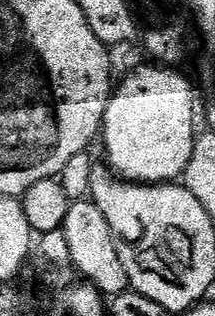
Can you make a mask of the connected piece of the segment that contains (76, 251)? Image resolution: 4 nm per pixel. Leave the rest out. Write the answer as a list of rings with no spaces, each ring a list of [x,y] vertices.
[[[93,201],[72,202],[62,229],[65,241],[68,242],[70,266],[75,266],[87,278],[84,280],[90,286],[96,287],[104,297],[123,295],[129,290],[131,282],[125,273],[125,265],[121,265],[109,221],[105,221],[105,213],[101,213],[101,209]]]

